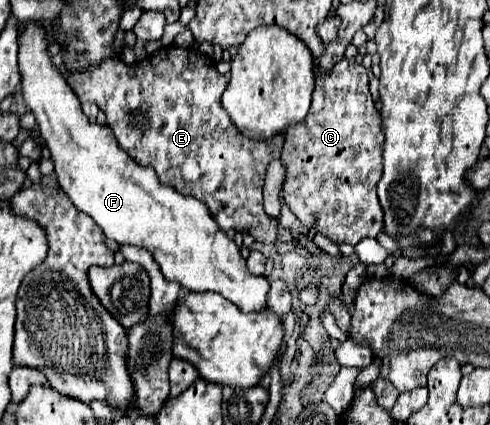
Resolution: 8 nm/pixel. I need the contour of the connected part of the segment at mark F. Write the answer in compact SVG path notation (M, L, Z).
M29 23L19 39L21 91L37 119L41 139L51 151L59 185L73 205L87 213L103 229L107 239L119 245L147 249L159 263L167 281L175 281L197 293L221 293L237 307L247 307L247 311L263 309L269 281L247 271L239 247L217 227L207 205L159 183L151 167L137 165L119 149L109 127L89 123L77 95L53 67L47 47L45 31Z

